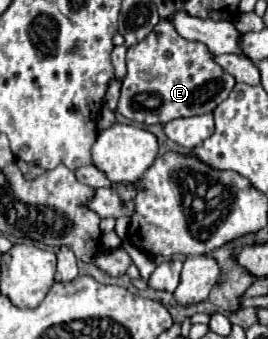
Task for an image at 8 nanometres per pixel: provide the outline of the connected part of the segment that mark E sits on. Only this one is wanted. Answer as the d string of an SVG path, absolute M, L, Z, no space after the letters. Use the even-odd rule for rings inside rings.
M160 20L142 42L128 48L126 64L128 74L122 80L116 112L144 126L166 124L180 116L208 114L228 98L236 84L228 72L214 64L204 44L194 44L178 36L168 20Z

